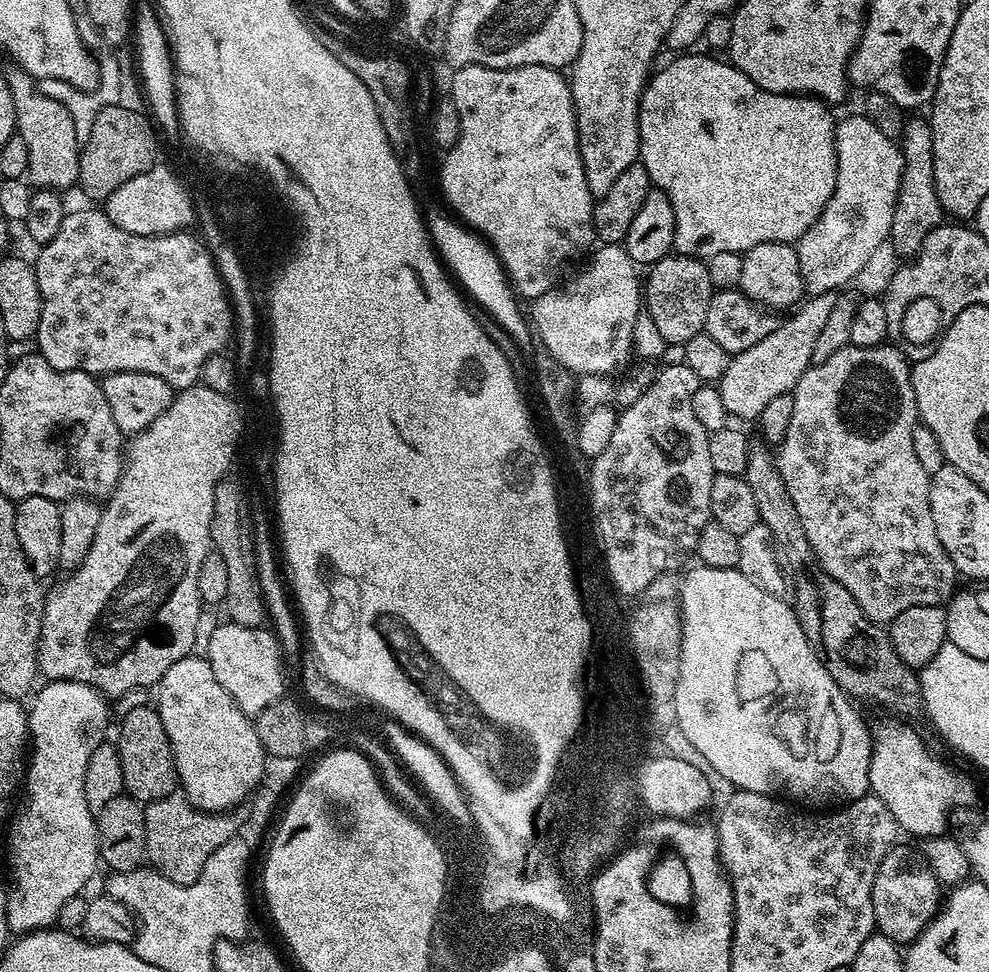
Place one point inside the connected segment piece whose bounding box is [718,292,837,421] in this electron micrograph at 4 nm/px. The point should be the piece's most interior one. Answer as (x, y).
(754, 377)

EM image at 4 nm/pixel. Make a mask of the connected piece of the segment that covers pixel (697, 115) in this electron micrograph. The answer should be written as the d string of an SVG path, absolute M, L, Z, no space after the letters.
M680 54L666 70L655 73L644 86L644 92L640 96L640 155L639 163L644 165L648 172L648 177L653 182L653 185L659 191L666 194L666 198L670 198L670 206L674 206L674 242L673 249L681 256L694 256L697 258L707 258L714 254L722 254L722 250L730 250L731 252L739 252L741 254L749 252L754 246L758 246L762 242L789 242L799 241L800 235L809 228L817 218L822 214L822 210L826 206L826 202L832 196L832 191L836 189L836 124L828 111L829 105L823 100L816 99L815 96L787 96L786 94L774 94L762 90L753 80L746 78L746 74L742 74L731 62L724 64L720 60L715 60L712 56L692 56L696 54Z

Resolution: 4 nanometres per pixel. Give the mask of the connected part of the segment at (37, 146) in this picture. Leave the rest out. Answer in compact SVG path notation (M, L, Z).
M11 62L5 65L2 74L6 78L6 86L10 86L14 102L16 132L22 142L26 142L26 154L30 154L27 179L37 189L65 190L77 187L81 147L75 134L76 119L70 116L70 111L62 102L44 94L28 71Z

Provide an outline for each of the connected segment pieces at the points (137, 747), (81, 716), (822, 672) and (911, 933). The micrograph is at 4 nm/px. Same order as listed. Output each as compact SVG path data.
M142 703L134 710L123 713L119 717L120 733L114 739L114 747L122 762L124 792L139 800L141 805L166 798L166 794L175 792L178 788L176 763L166 726L162 726L159 711L155 707L148 707L147 703Z
M50 680L36 696L28 713L28 735L30 755L26 760L26 771L22 777L24 805L16 817L13 815L12 829L8 832L8 881L6 887L6 918L8 931L12 934L36 932L39 928L50 928L56 924L58 910L62 905L85 891L98 868L98 842L94 809L86 802L84 782L86 762L96 747L105 743L104 731L108 728L110 704L104 693L82 682Z
M696 566L692 573L683 577L681 592L678 597L680 609L680 629L682 642L680 643L680 669L678 670L678 686L674 697L676 704L675 723L679 724L682 734L690 738L690 742L726 778L733 789L741 792L763 792L765 794L779 794L789 801L797 802L803 796L824 788L825 805L840 806L869 795L870 789L870 758L872 757L872 732L864 725L862 717L856 713L857 705L834 682L834 678L826 670L820 653L816 651L801 617L796 616L794 609L788 605L787 599L770 594L762 590L750 578L746 578L739 568L706 568Z
M903 842L897 843L882 858L878 874L874 874L874 918L875 931L901 946L907 946L928 927L942 907L942 885L925 862L924 855L915 847L907 848Z

